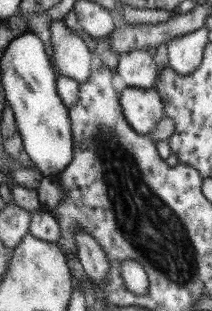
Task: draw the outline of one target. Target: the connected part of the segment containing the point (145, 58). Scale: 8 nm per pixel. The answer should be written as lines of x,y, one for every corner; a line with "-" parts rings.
143,49
120,54
116,64
116,75
127,87
152,89
158,70
153,57

